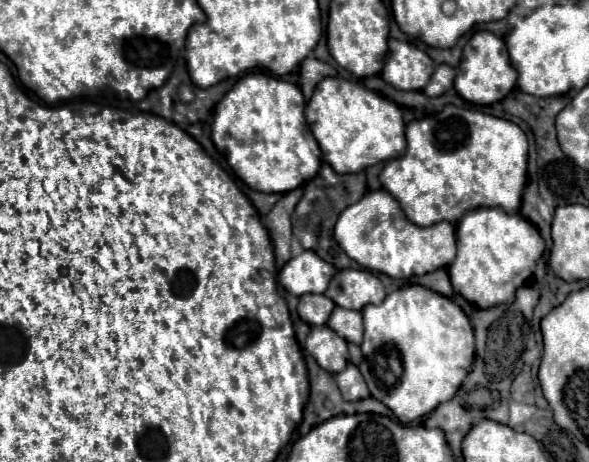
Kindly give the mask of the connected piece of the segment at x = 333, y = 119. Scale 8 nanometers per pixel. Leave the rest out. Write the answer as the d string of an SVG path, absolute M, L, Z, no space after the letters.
M333 76L323 78L317 84L311 100L307 102L305 118L311 126L315 140L319 142L319 148L323 152L323 160L329 162L331 168L337 170L337 174L361 172L367 166L373 166L373 164L389 160L389 158L397 158L397 154L405 152L405 122L401 116L401 108L395 102L391 102L385 96L365 88L359 82L333 78Z

